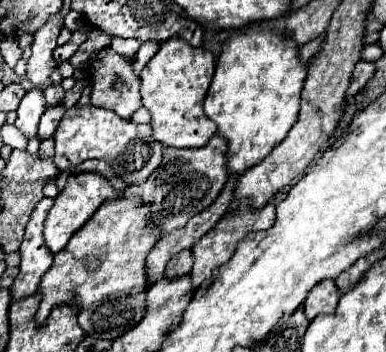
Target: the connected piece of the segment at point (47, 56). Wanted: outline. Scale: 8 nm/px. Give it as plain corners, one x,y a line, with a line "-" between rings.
53,16
49,20
49,24
45,24
41,30
37,30
37,34
33,34
33,54
27,62
27,78
37,86
43,83
49,74
53,72
53,68
57,66
57,62
53,60
53,50
57,46
57,36
63,28
63,20
59,16

